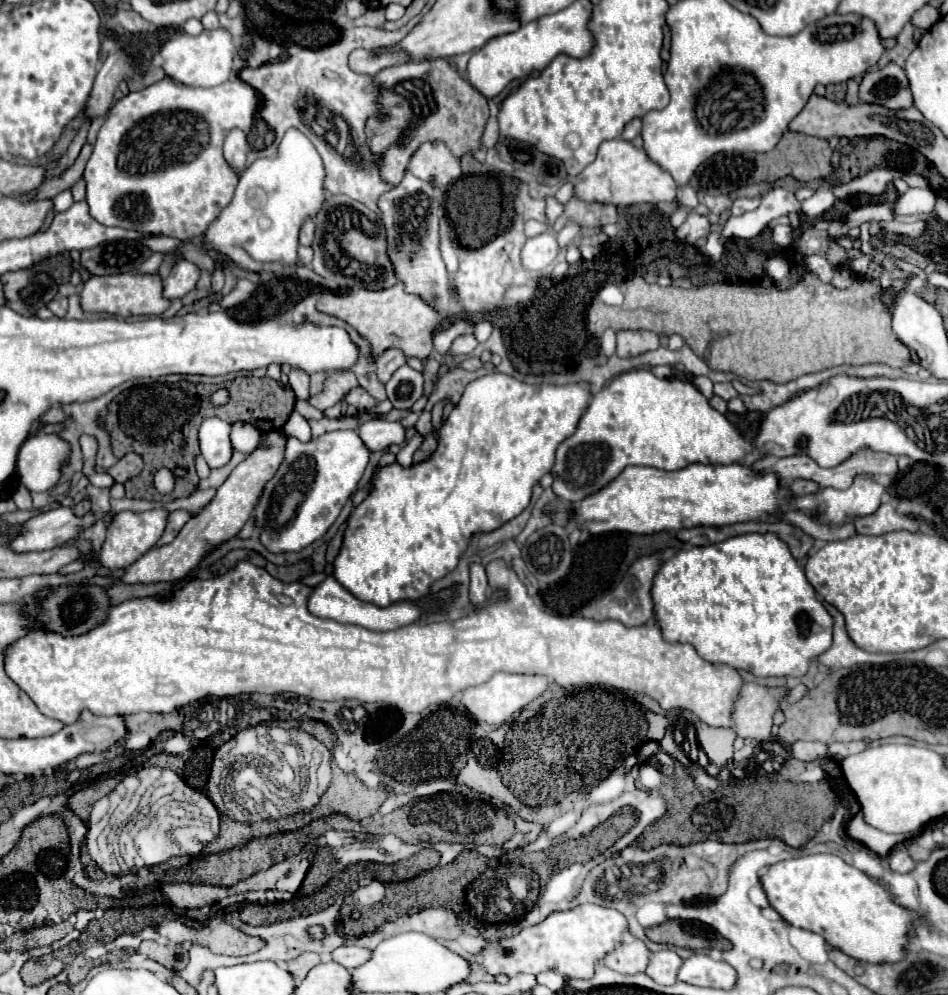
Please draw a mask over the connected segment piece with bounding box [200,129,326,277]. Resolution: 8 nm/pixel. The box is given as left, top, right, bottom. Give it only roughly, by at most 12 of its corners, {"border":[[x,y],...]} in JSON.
{"border":[[298,129],[254,161],[200,247],[290,275],[324,203],[324,165]]}

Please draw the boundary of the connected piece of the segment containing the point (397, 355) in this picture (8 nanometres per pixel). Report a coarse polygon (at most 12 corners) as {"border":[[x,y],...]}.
{"border":[[388,349],[376,361],[376,377],[382,385],[390,381],[406,357]]}

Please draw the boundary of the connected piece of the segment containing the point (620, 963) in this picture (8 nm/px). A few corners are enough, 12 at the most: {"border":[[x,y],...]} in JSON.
{"border":[[644,941],[622,943],[604,965],[624,975],[644,973],[650,949]]}

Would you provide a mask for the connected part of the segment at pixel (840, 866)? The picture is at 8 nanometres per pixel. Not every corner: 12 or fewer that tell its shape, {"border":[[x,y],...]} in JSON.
{"border":[[838,855],[770,865],[784,921],[874,965],[902,961],[924,913]]}

